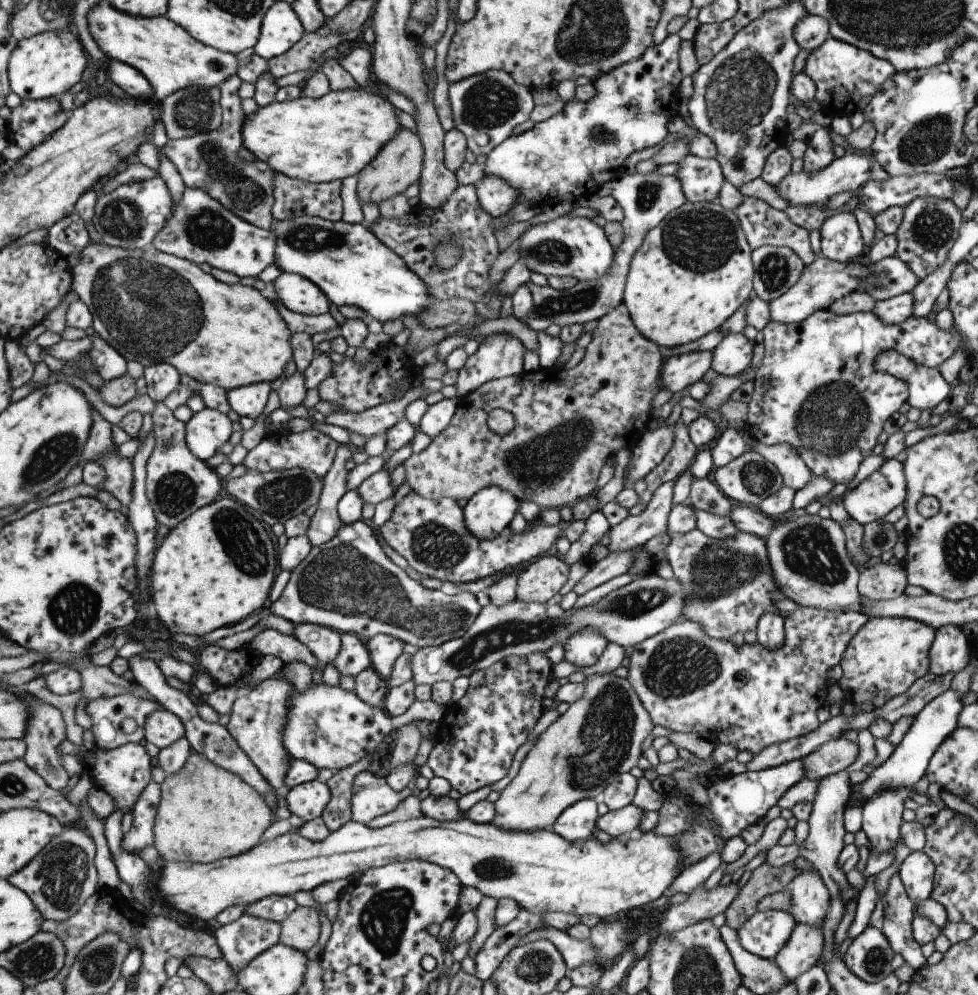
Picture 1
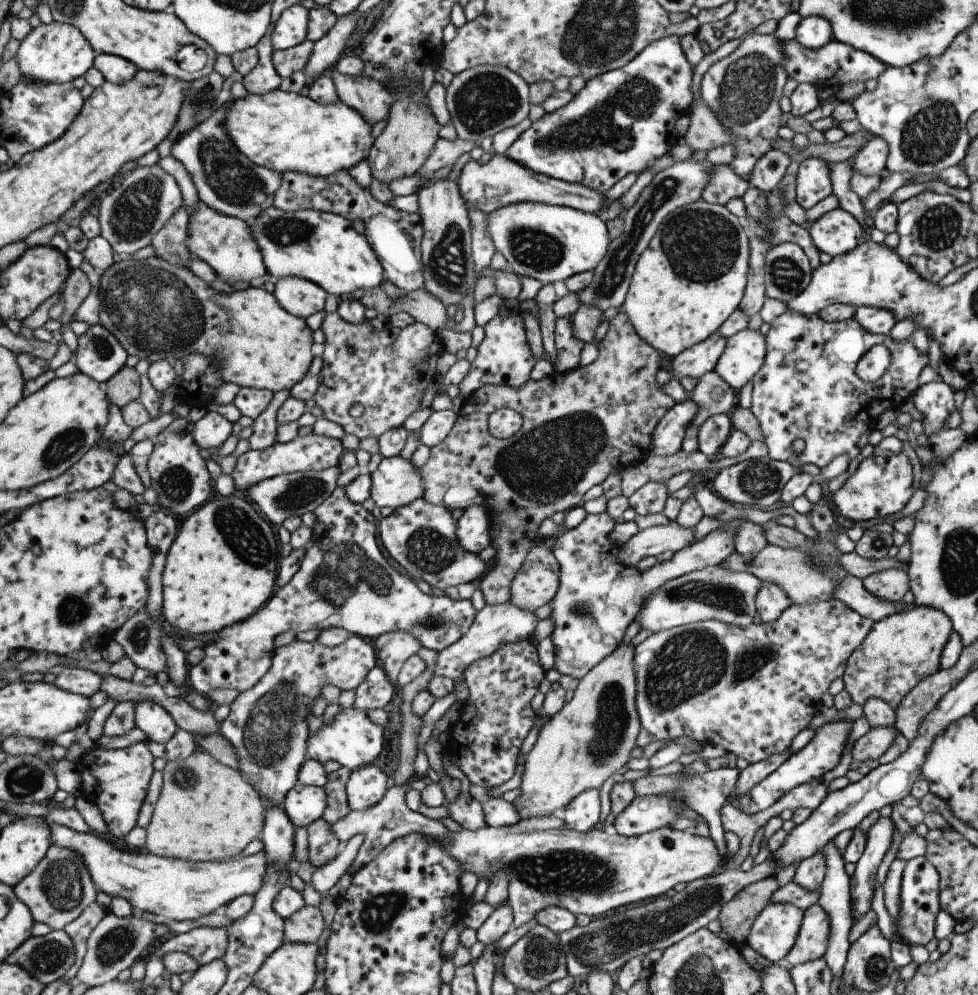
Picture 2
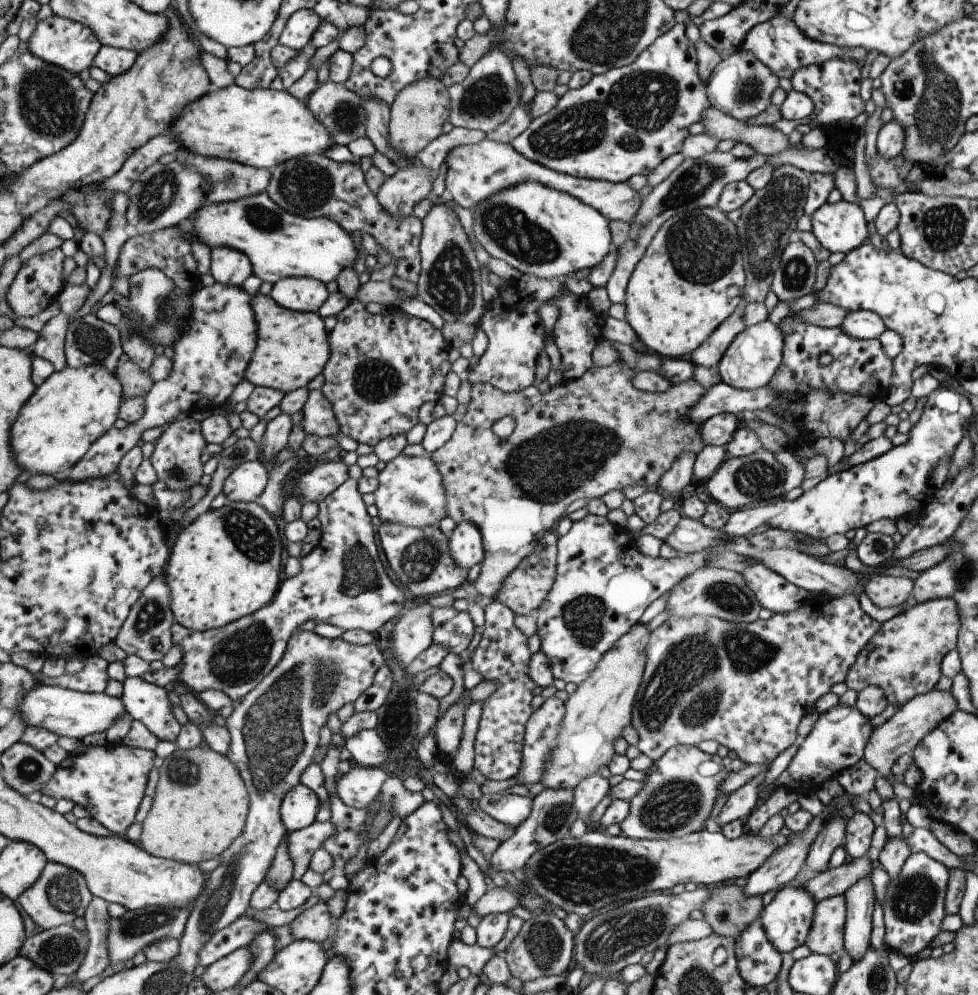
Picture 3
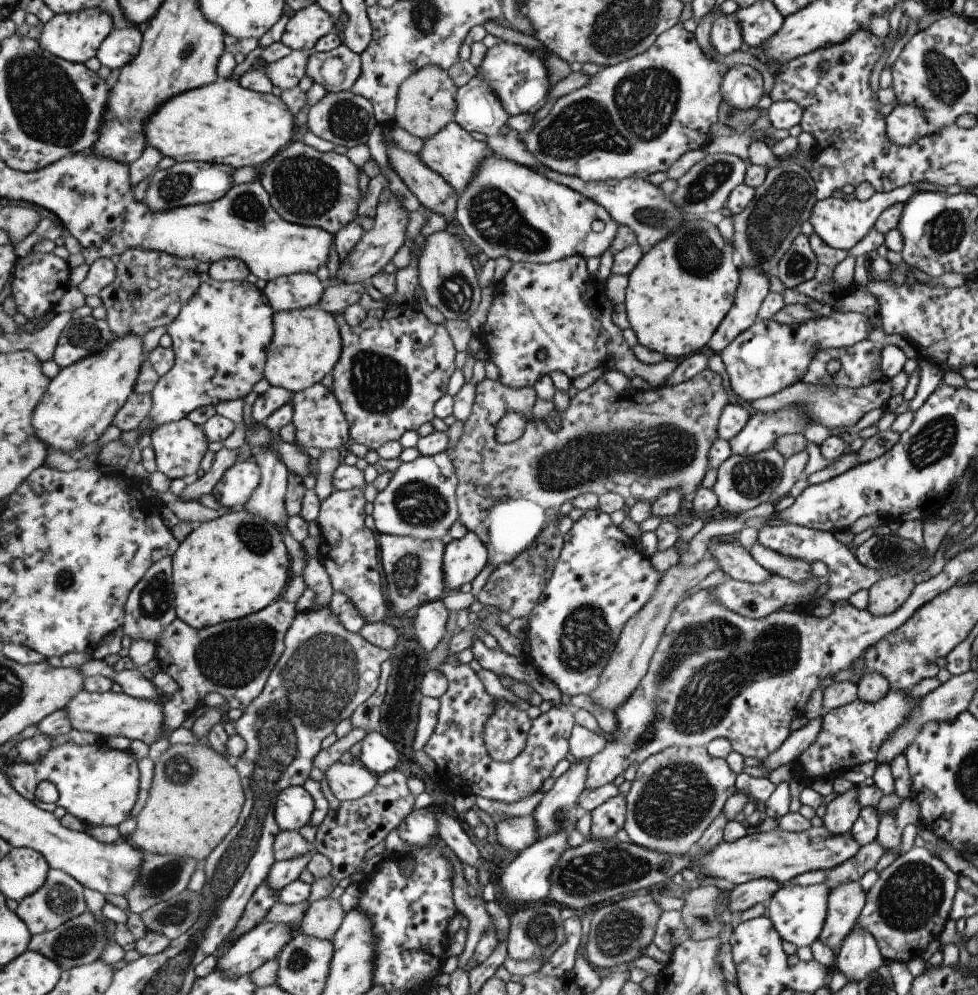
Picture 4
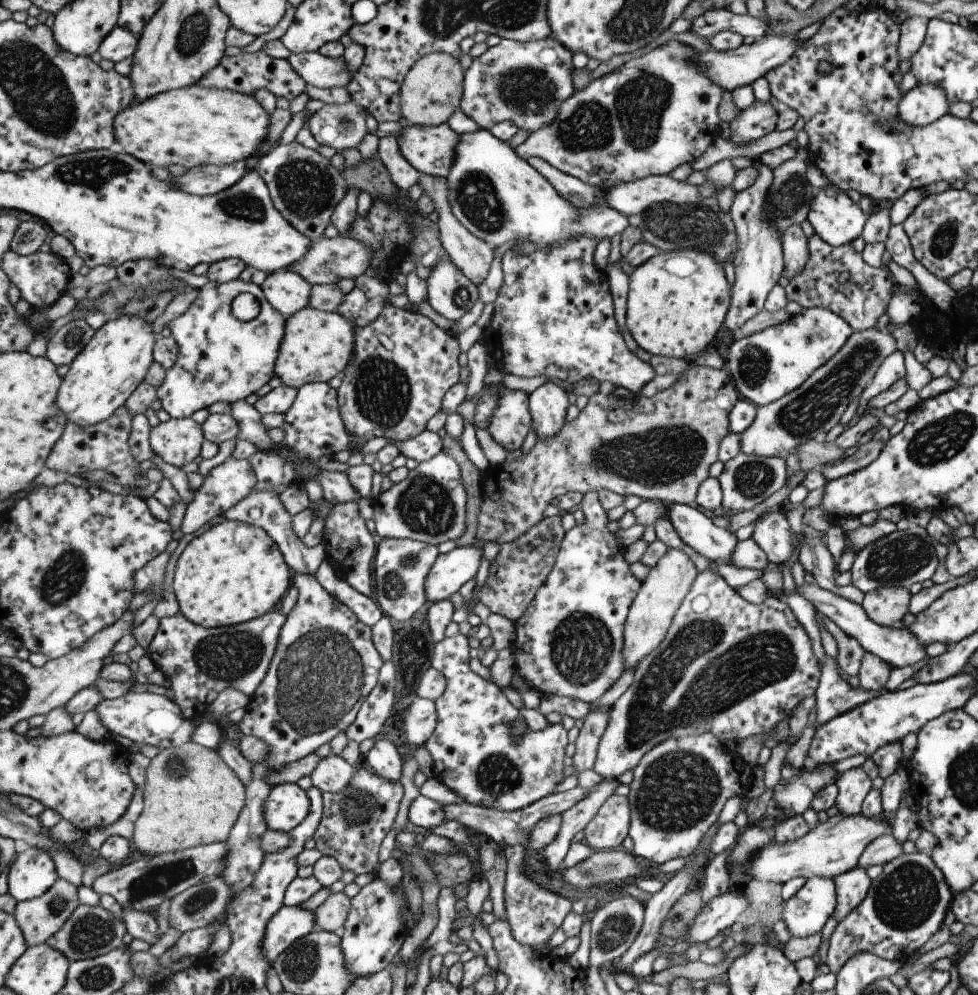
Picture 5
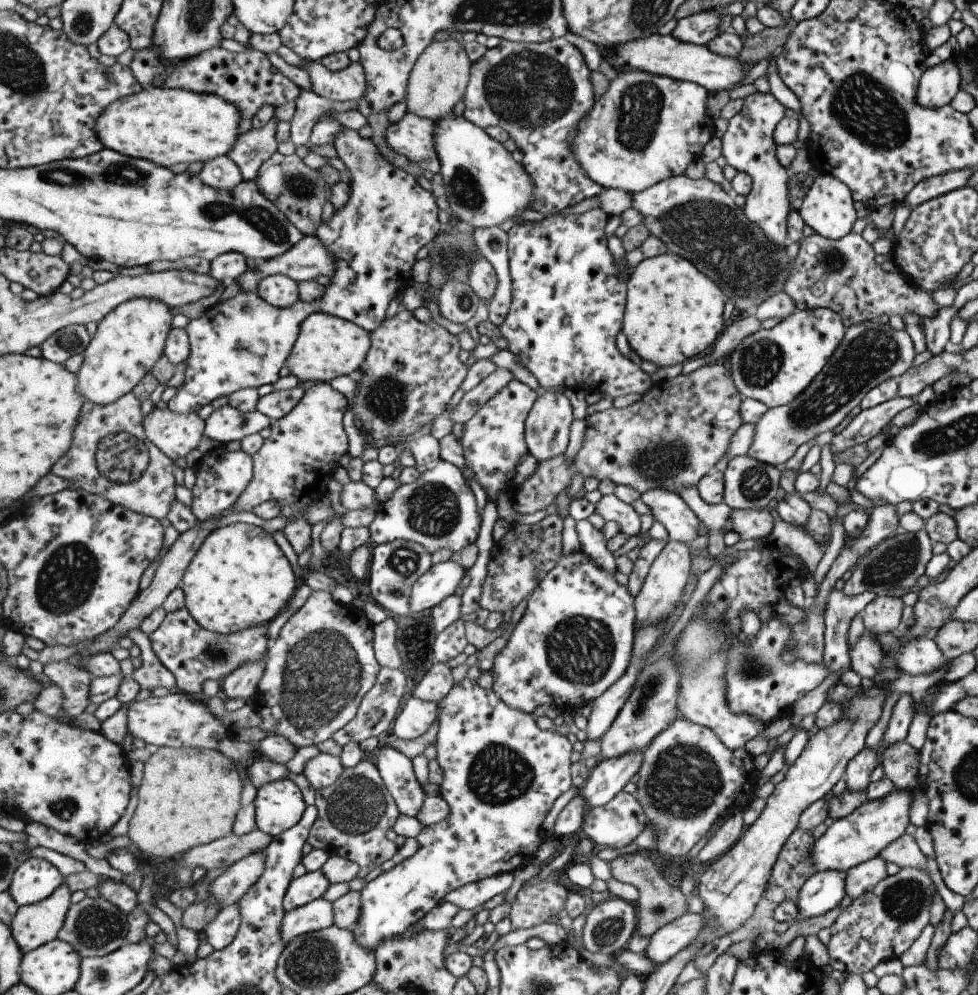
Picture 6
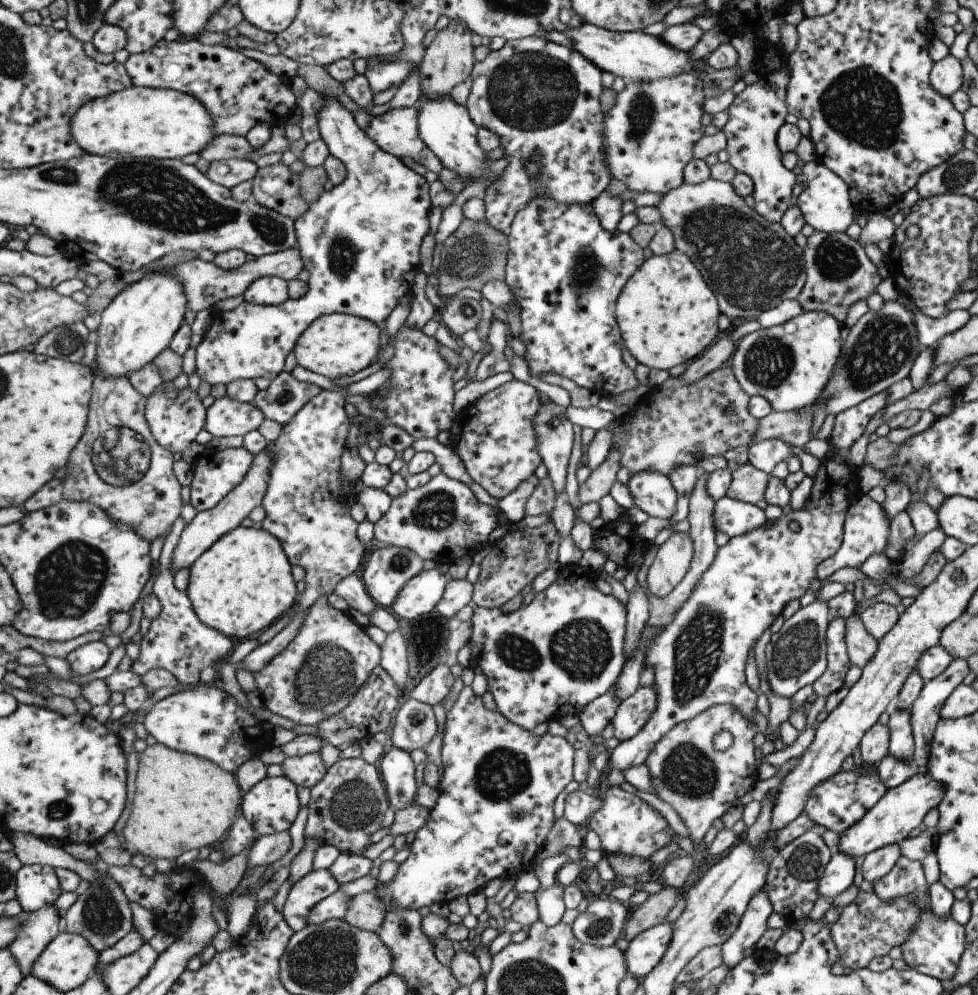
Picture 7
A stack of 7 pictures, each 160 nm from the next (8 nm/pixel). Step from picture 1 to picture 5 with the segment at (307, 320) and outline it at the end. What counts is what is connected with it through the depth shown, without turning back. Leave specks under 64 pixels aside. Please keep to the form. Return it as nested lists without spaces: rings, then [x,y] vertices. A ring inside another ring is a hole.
[[[386,304],[382,316],[374,324],[355,330],[355,355],[342,375],[338,388],[342,418],[350,435],[368,441],[387,438],[391,443],[407,442],[427,431],[427,422],[443,408],[447,392],[459,383],[461,346],[454,332],[439,328],[433,320],[411,310],[400,310]]]

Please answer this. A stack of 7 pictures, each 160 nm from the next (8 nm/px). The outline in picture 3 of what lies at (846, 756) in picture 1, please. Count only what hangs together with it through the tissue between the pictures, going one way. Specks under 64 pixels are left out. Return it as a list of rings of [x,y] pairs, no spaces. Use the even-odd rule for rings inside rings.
[[[932,688],[926,693],[921,693],[910,698],[905,704],[902,704],[897,711],[888,718],[883,724],[875,727],[871,731],[871,736],[864,746],[863,760],[874,768],[878,775],[884,777],[891,785],[894,796],[898,800],[906,799],[910,801],[915,791],[906,786],[903,782],[897,782],[891,774],[891,766],[896,758],[901,754],[910,754],[917,746],[917,743],[930,730],[933,730],[942,720],[945,720],[955,709],[957,705],[955,699],[949,691],[940,691]]]

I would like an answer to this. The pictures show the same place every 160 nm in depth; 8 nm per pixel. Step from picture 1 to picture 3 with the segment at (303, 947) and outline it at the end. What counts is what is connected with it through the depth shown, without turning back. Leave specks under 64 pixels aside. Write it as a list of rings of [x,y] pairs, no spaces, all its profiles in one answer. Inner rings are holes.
[[[319,902],[303,911],[291,922],[291,926],[296,940],[311,939],[318,943],[332,938],[336,930],[336,922],[333,920],[326,902]]]

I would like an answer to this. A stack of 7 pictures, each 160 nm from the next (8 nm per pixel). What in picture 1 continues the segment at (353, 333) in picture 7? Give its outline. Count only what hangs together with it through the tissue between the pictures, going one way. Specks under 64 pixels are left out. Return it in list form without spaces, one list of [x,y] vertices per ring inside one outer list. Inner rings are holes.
[[[101,242],[90,245],[80,253],[81,262],[72,269],[74,275],[74,291],[80,296],[80,300],[85,302],[91,309],[94,316],[93,328],[111,346],[114,346],[127,360],[141,363],[143,366],[169,363],[175,366],[181,374],[186,374],[199,384],[211,383],[222,386],[228,391],[233,391],[241,387],[246,387],[257,383],[273,384],[279,377],[286,376],[293,368],[294,350],[291,339],[293,331],[288,327],[287,321],[280,314],[278,306],[269,298],[265,298],[257,288],[241,285],[229,285],[226,282],[217,280],[213,274],[203,272],[197,264],[189,259],[164,253],[159,249],[150,246],[146,249],[127,250],[119,247],[111,247]]]

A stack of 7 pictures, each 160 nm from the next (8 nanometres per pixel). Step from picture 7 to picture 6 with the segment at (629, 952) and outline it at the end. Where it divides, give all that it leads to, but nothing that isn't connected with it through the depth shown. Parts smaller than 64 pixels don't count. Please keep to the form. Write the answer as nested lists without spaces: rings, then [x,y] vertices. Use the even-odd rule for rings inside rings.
[[[685,913],[659,930],[655,930],[653,935],[649,936],[649,942],[643,953],[647,954],[647,960],[656,966],[667,962],[689,942],[693,942],[701,928],[703,928],[701,914]]]

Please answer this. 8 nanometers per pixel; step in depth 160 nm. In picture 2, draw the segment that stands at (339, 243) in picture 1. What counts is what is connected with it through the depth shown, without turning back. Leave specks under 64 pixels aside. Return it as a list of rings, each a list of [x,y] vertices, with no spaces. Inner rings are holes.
[[[275,205],[264,210],[252,226],[268,274],[278,278],[299,277],[315,281],[337,298],[357,290],[377,288],[386,278],[386,270],[366,235],[361,235],[347,217],[315,209],[284,211]]]

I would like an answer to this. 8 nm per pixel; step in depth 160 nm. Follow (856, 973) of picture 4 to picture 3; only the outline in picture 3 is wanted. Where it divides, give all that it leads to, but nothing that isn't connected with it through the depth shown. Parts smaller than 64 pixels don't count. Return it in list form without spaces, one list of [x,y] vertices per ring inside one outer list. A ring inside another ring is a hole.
[[[870,874],[858,880],[843,894],[846,900],[846,915],[842,936],[843,950],[851,957],[852,963],[867,952],[871,932],[871,912],[875,897],[869,879]]]

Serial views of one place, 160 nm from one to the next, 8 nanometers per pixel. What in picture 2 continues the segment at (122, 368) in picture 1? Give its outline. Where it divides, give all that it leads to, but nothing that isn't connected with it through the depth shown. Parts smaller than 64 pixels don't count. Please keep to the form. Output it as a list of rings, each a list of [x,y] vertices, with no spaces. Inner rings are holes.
[[[100,322],[77,338],[73,361],[78,370],[106,384],[127,364],[128,352],[117,337]]]

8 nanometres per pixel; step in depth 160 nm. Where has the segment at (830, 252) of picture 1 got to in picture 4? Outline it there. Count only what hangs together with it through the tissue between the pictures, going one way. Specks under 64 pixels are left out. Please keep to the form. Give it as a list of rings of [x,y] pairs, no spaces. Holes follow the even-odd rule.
[[[915,184],[892,189],[891,192],[875,193],[865,201],[841,200],[837,198],[825,198],[816,201],[810,214],[809,224],[813,227],[813,233],[827,246],[833,249],[849,250],[853,248],[869,230],[874,226],[877,218],[893,204],[905,203],[905,200],[916,192]]]

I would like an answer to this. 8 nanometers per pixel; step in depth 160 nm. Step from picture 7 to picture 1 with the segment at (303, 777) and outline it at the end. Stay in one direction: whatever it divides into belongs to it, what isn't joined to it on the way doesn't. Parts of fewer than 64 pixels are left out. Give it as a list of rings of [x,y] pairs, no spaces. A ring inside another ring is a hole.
[[[367,769],[356,776],[353,789],[353,820],[366,825],[377,817],[394,811],[407,796],[413,794],[411,788],[406,788],[401,792],[393,790],[386,778],[379,778],[377,774]]]

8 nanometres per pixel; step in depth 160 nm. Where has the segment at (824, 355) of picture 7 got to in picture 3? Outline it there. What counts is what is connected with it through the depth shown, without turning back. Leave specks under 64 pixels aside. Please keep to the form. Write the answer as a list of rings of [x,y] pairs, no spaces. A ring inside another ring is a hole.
[[[863,309],[846,311],[838,327],[853,340],[877,339],[885,330],[884,322],[878,314]],[[763,321],[745,327],[729,343],[723,356],[716,364],[716,372],[721,382],[734,389],[753,390],[768,384],[782,363],[783,335],[780,326]]]

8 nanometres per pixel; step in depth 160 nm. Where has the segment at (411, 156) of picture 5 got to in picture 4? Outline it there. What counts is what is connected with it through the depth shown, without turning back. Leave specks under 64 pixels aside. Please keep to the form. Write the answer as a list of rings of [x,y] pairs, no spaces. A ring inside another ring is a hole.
[[[452,121],[441,133],[429,140],[424,141],[424,145],[418,154],[421,161],[427,164],[433,171],[438,174],[455,190],[455,194],[463,194],[469,182],[475,178],[475,174],[481,168],[481,162],[489,156],[500,156],[489,146],[487,142],[475,140],[471,134],[462,128],[457,122]]]

